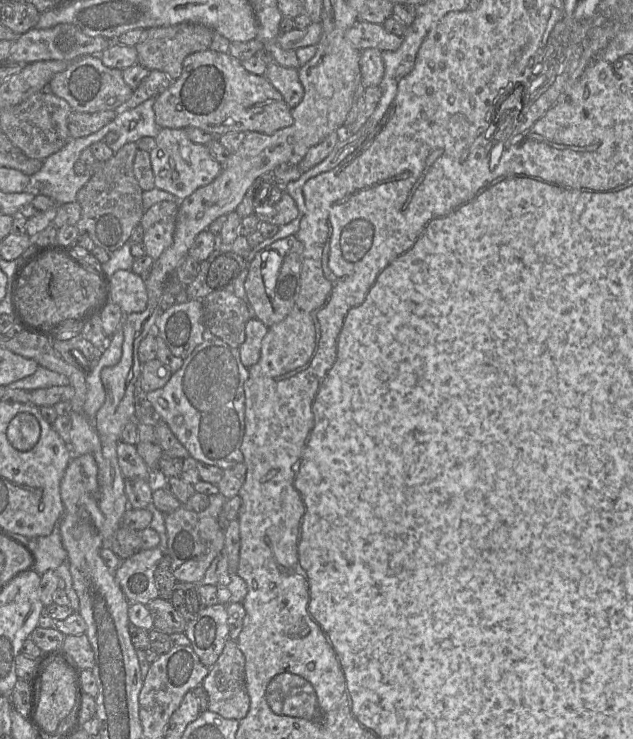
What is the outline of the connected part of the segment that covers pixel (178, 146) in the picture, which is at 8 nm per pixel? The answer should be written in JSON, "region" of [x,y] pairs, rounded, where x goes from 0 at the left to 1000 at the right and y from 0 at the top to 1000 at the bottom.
{"region":[[[254,173],[245,192],[245,200],[235,206],[245,253],[284,271],[332,249],[351,231],[351,223],[333,211],[329,199],[303,192],[292,175]]]}

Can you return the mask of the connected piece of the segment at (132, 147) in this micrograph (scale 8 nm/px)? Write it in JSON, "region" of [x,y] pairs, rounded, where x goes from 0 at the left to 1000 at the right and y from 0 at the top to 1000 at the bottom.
{"region":[[[216,194],[197,195],[147,235],[122,263],[128,279],[128,295],[120,303],[125,317],[137,317],[152,333],[172,342],[190,337],[207,321],[210,310],[221,303],[226,283],[226,257],[216,246],[210,221],[218,203]]]}

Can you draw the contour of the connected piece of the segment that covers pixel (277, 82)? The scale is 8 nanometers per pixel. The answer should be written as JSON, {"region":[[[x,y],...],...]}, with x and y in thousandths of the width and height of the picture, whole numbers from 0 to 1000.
{"region":[[[431,84],[422,88],[417,103],[444,126],[460,147],[477,137],[480,119],[472,108],[471,93],[453,92]]]}

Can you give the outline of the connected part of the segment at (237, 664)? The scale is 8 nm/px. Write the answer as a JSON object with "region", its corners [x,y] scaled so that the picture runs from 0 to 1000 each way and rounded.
{"region":[[[363,866],[319,926],[329,939],[329,961],[357,973],[384,973],[395,958],[389,934],[387,888],[374,867]]]}

